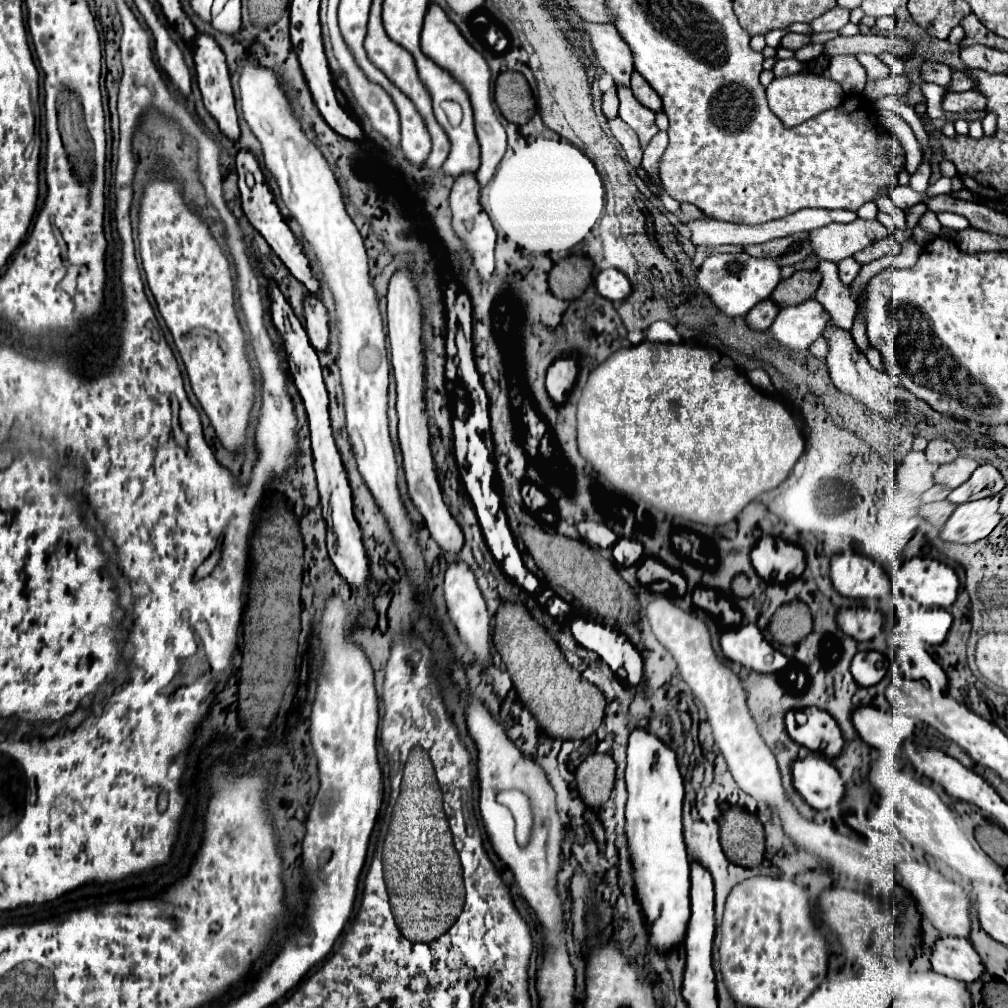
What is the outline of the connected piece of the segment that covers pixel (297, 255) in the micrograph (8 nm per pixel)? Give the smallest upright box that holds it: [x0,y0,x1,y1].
[240,182,320,296]

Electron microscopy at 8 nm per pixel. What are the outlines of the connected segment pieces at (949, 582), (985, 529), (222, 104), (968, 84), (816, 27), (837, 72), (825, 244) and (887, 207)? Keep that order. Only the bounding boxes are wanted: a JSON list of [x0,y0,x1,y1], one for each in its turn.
[[924,558,958,608],[940,494,1002,544],[194,32,240,140],[949,70,975,92],[810,6,850,32],[828,56,866,94],[810,218,888,262],[874,194,896,216]]

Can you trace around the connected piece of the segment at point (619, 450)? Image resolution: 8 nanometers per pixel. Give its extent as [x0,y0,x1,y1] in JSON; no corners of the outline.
[578,340,806,526]

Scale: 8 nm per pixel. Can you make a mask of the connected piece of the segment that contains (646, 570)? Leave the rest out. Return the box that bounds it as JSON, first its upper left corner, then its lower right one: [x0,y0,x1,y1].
[636,558,686,596]

